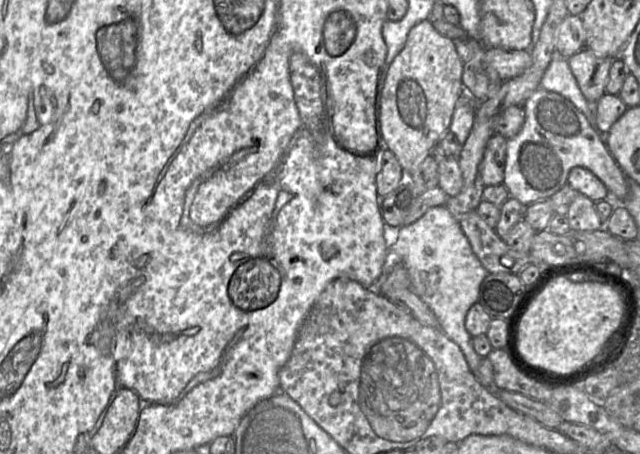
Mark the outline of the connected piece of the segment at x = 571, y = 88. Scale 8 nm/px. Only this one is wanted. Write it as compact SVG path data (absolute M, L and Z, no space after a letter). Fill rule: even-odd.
M554 57L546 68L539 88L556 92L573 103L594 125L594 105L582 94L566 58Z

